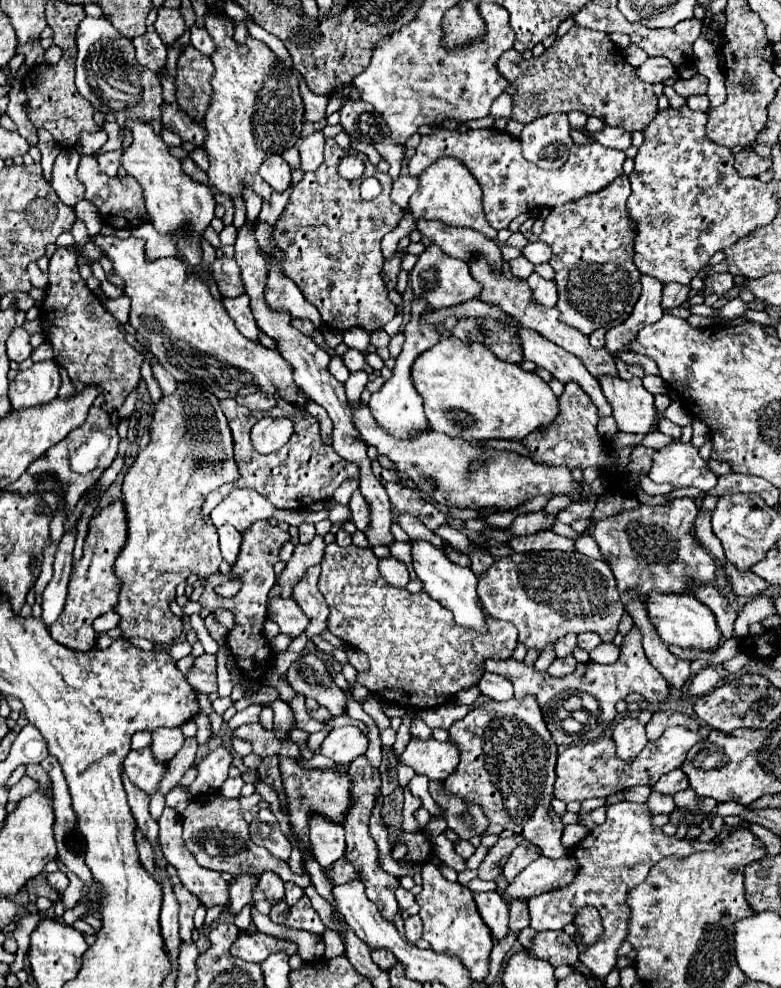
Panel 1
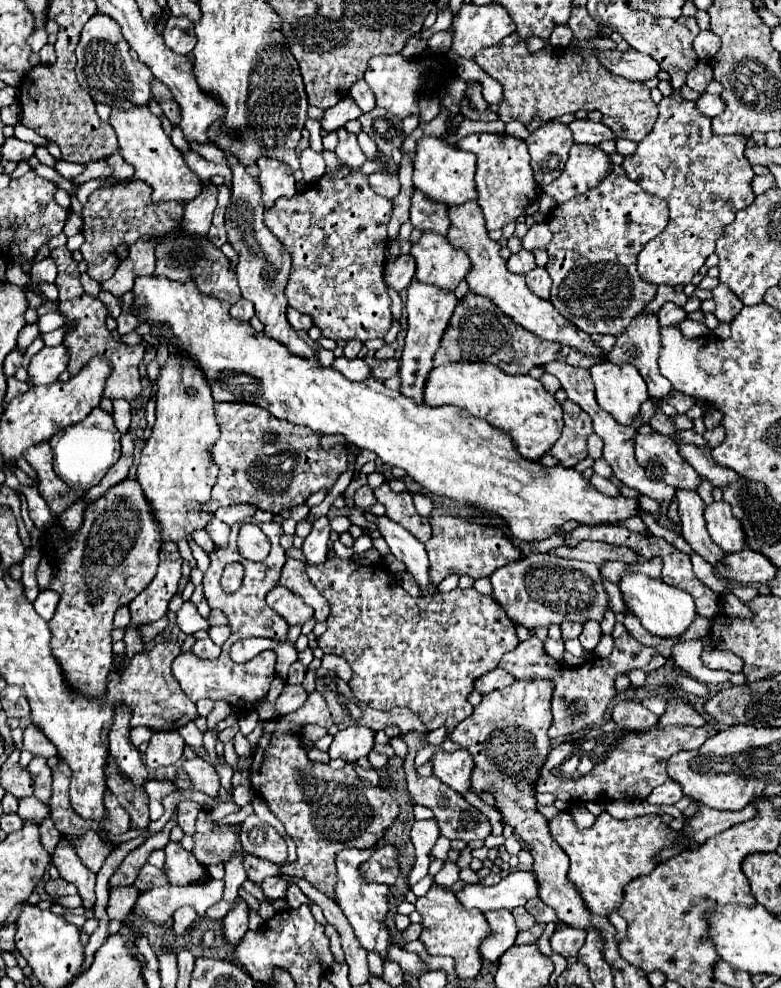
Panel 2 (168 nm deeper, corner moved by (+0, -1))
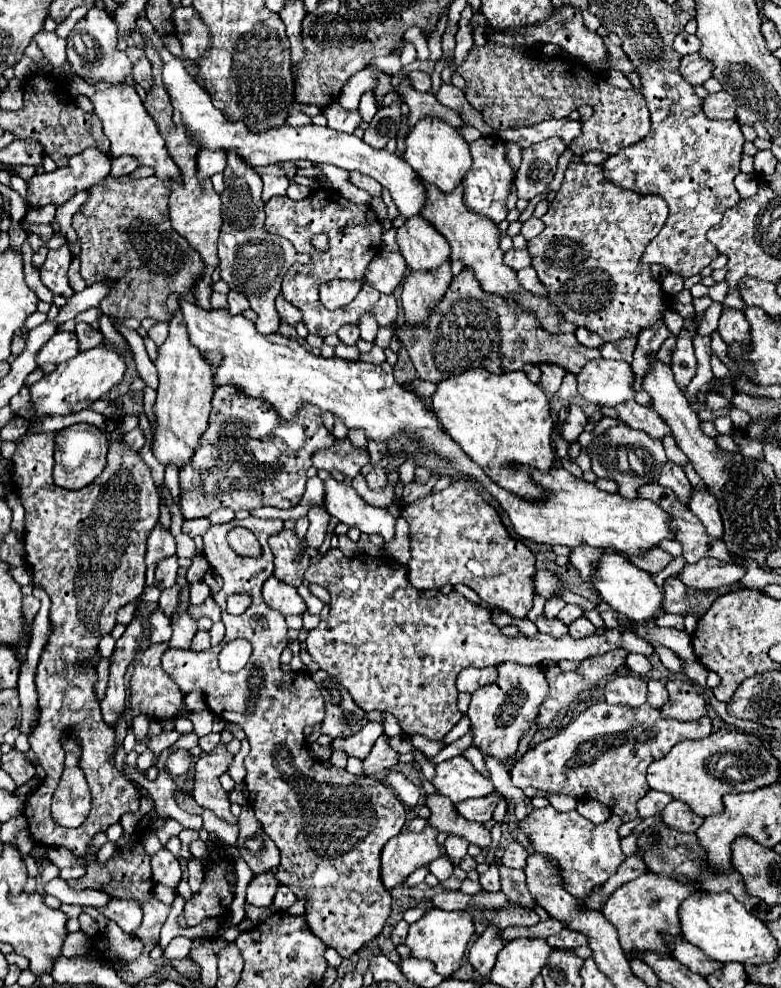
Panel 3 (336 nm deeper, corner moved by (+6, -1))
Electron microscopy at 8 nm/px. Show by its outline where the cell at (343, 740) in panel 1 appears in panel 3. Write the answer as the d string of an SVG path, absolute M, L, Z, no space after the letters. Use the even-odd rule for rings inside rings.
M368 722L360 732L348 736L348 738L342 738L342 740L332 740L330 744L330 750L336 752L336 750L342 750L346 752L348 756L356 756L356 758L366 758L370 748L374 746L374 742L380 738L380 734L384 732L384 728L376 722Z

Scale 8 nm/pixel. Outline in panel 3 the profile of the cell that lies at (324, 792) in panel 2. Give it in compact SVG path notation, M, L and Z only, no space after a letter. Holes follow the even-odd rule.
M248 516L246 520L240 520L240 522L232 520L226 524L212 526L204 536L204 558L214 568L214 572L218 576L222 576L222 580L224 580L222 590L212 594L214 602L222 608L222 622L226 626L226 636L221 645L232 638L246 638L248 642L252 642L252 656L250 656L248 664L236 674L226 674L220 670L218 663L220 646L210 647L201 652L168 648L162 656L162 668L178 684L182 694L202 692L208 702L208 708L216 716L220 716L226 722L234 722L234 724L242 726L242 730L246 732L248 742L250 742L250 754L244 760L246 772L248 772L244 784L248 788L248 802L254 808L258 822L262 824L264 832L276 842L278 850L282 852L282 862L276 870L276 880L280 884L288 886L298 898L308 898L306 900L306 920L308 920L308 926L312 928L312 932L318 938L322 938L324 944L336 948L336 952L342 958L350 958L368 940L376 938L382 932L386 918L390 914L390 894L382 886L382 880L380 880L380 850L390 838L400 834L400 830L406 822L406 812L404 812L404 806L398 800L398 796L388 786L378 782L376 778L370 778L364 774L354 776L342 768L328 770L308 754L308 746L306 746L306 738L304 738L302 730L304 730L304 726L314 726L324 720L324 712L326 712L324 698L322 698L318 686L314 684L314 680L308 675L306 678L301 676L301 688L286 690L286 688L292 687L294 674L292 674L292 678L287 679L285 674L282 678L280 660L278 660L280 652L288 646L284 616L280 612L274 612L272 608L268 608L260 596L262 584L274 572L274 556L270 552L268 538L278 534L282 528L284 528L282 520L262 520L262 518ZM230 524L244 524L258 536L258 540L262 544L260 558L242 558L242 556L234 554L234 550L226 542ZM232 594L246 594L252 598L252 604L240 616L226 612L226 598Z

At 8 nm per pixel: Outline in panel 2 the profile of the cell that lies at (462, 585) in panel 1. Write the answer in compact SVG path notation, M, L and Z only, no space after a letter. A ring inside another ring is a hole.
M376 516L376 526L386 544L390 546L390 552L402 560L408 568L408 572L418 580L424 596L432 596L436 592L436 586L430 584L428 576L428 554L420 540L416 540L406 528L392 522L388 516Z

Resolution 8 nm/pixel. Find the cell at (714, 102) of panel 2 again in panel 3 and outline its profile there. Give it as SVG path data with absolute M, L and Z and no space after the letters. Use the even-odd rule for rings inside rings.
M724 90L716 92L716 94L708 94L704 98L702 110L706 116L710 116L710 120L734 118L734 98Z

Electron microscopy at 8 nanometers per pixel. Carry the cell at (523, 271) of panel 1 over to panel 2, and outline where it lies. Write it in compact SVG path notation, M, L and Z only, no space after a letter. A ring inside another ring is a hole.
M520 250L518 254L512 254L510 260L508 260L508 270L516 272L516 274L526 274L526 272L530 272L534 268L536 268L536 262L534 262L532 252Z

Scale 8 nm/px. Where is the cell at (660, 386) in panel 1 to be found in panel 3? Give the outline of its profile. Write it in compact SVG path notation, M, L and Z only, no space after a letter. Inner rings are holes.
M676 556L660 573L653 575L652 578L656 585L663 589L664 580L673 574L678 574L685 566L686 561L682 556Z

